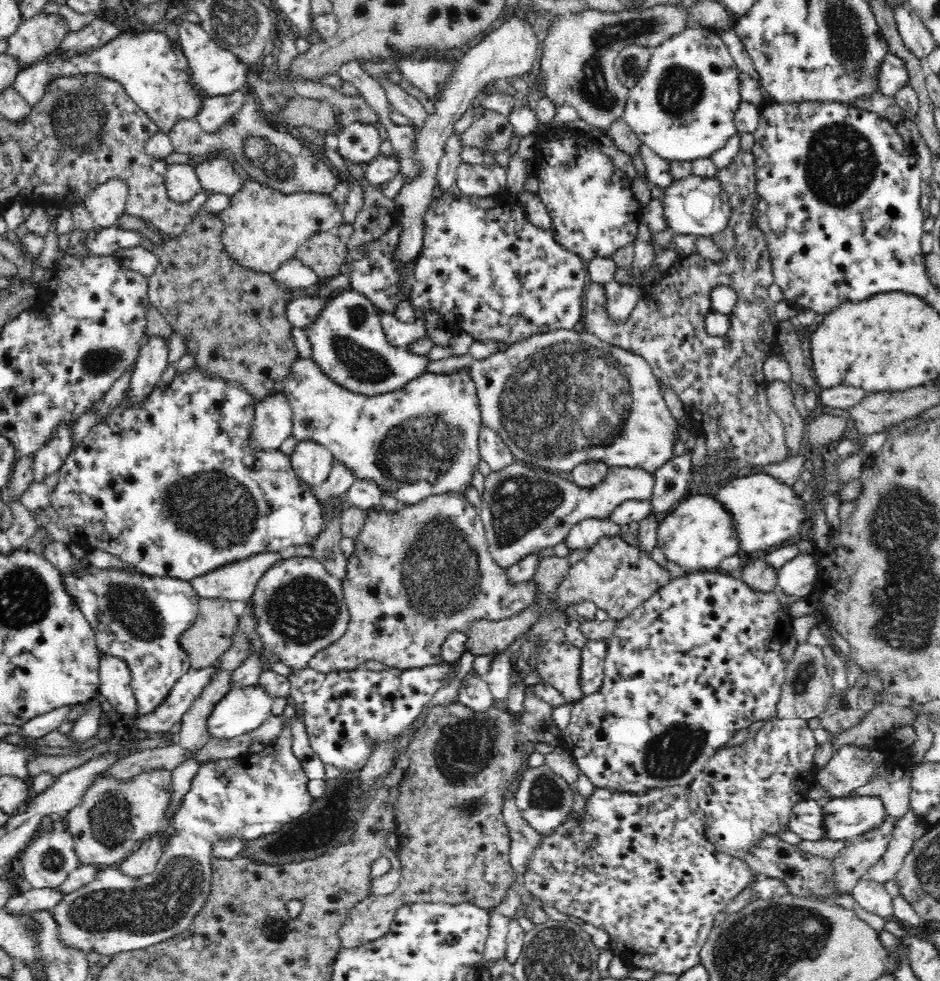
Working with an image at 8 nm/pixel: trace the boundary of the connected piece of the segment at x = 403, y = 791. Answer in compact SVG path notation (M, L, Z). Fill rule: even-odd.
M526 687L523 706L518 718L496 704L476 711L455 700L430 709L405 751L410 762L400 786L396 818L397 854L402 863L402 879L392 894L369 895L352 909L339 931L342 948L357 948L385 936L391 928L396 909L403 904L472 903L489 909L498 906L508 896L508 890L516 884L517 872L509 859L510 831L502 814L506 794L512 792L512 786L518 782L520 770L524 770L526 764L524 758L530 754L528 750L534 744L541 744L544 750L563 745L563 729L552 719L551 704L540 700Z

